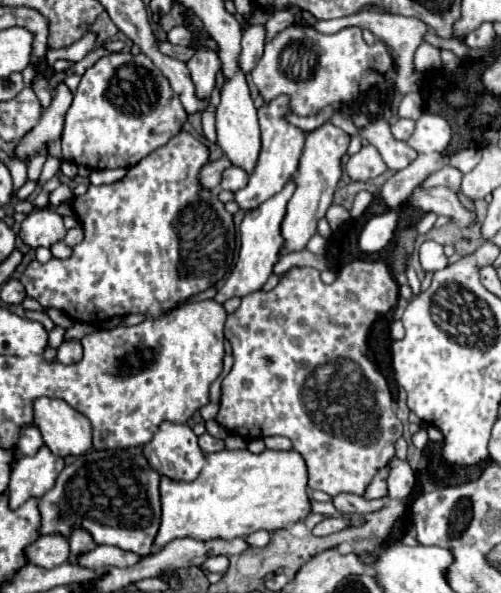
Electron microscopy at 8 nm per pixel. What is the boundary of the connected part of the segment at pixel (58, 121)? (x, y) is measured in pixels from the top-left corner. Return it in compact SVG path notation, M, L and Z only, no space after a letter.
M65 82L57 84L57 94L51 102L51 106L43 112L39 124L25 134L25 138L21 140L21 144L17 146L17 156L25 158L25 156L33 156L35 150L47 146L51 140L61 136L63 130L63 120L65 120L65 112L71 106L73 100L73 92L67 88Z

